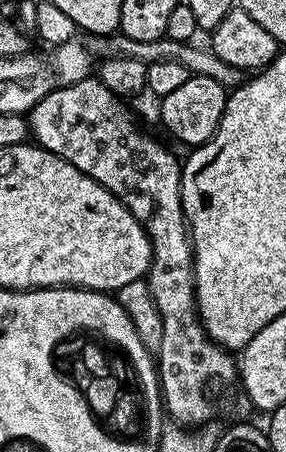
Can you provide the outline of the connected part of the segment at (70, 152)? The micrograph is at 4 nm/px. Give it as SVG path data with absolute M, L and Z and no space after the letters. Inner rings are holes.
M99 78L79 80L73 84L65 84L55 88L53 92L46 94L46 98L42 98L38 101L26 114L28 131L31 139L35 141L39 147L45 148L46 151L54 153L54 155L58 158L62 158L66 162L70 162L78 170L82 170L82 174L94 178L94 182L98 182L106 190L110 190L110 194L117 196L126 206L126 210L130 210L130 214L134 214L134 218L138 218L138 222L146 230L146 234L150 238L150 246L152 247L152 265L148 268L146 279L150 286L150 294L154 294L154 302L158 305L158 314L162 314L162 346L158 353L158 359L160 359L160 377L158 377L158 383L160 385L162 404L166 409L167 415L169 412L169 414L176 419L173 421L175 421L177 425L208 426L216 422L212 420L218 419L219 416L231 406L232 399L235 398L236 392L238 396L238 360L229 349L221 348L220 345L214 343L206 334L204 325L200 323L200 312L196 308L196 283L194 282L194 261L192 260L192 238L188 221L184 218L182 198L180 197L181 161L179 159L176 161L175 154L172 153L162 141L155 140L148 132L143 132L143 130L136 125L135 118L124 109L124 104L125 101L112 93Z

